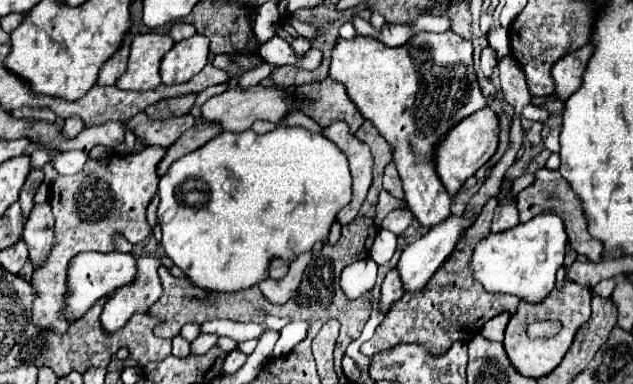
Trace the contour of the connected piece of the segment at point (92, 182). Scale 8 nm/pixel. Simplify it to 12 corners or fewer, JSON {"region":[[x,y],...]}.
{"region":[[166,150],[88,158],[50,186],[54,246],[32,322],[64,334],[66,262],[150,234]]}

